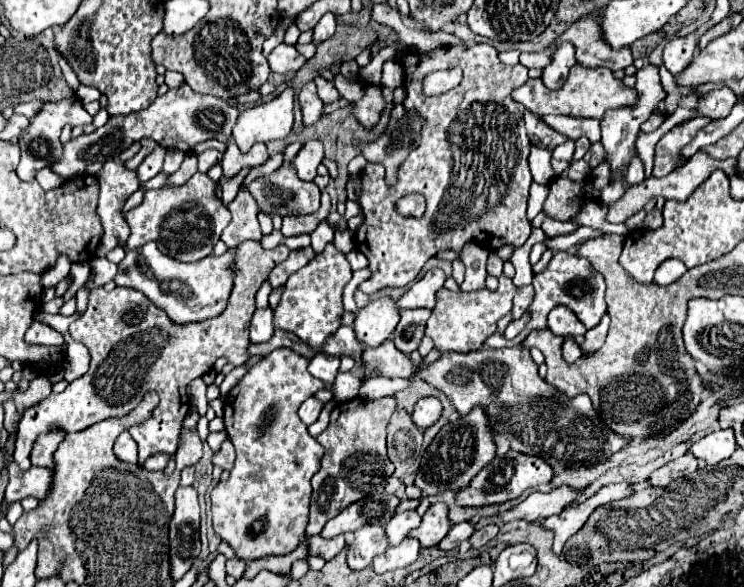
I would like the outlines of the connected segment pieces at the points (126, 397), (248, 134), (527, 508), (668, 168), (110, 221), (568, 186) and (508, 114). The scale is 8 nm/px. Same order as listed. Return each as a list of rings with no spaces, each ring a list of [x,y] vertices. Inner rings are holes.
[[[260,242],[240,244],[234,258],[230,306],[216,318],[184,326],[174,324],[164,310],[152,306],[138,290],[114,288],[106,292],[103,287],[93,288],[85,313],[69,327],[72,338],[86,344],[92,354],[90,370],[70,382],[70,432],[80,432],[106,418],[122,418],[140,404],[146,392],[154,390],[160,401],[151,417],[142,424],[130,426],[130,434],[138,444],[138,462],[158,452],[174,454],[182,420],[188,414],[186,386],[194,378],[210,372],[220,356],[226,356],[234,366],[250,360],[248,330],[254,314],[254,294],[268,280],[272,268],[284,262],[288,254],[290,250],[284,244],[272,250],[264,250]]]
[[[286,88],[272,102],[248,108],[238,116],[236,126],[232,128],[232,140],[242,152],[248,152],[256,142],[282,140],[290,134],[294,114],[292,114],[294,92]]]
[[[558,486],[548,494],[542,492],[532,492],[522,504],[512,508],[510,512],[500,514],[502,520],[526,520],[526,522],[536,522],[544,520],[548,516],[560,514],[566,506],[570,506],[580,492],[570,488],[570,486]]]
[[[696,117],[689,119],[688,122],[674,126],[670,132],[666,132],[654,150],[654,176],[666,176],[674,170],[676,164],[676,154],[686,146],[686,142],[690,142],[694,136],[706,124],[710,123],[709,118]]]
[[[106,160],[104,168],[98,172],[100,182],[100,202],[98,214],[104,226],[102,246],[110,240],[112,248],[126,248],[126,240],[130,236],[130,228],[122,218],[122,206],[130,194],[138,190],[138,180],[134,180],[134,172],[126,170],[122,162]]]
[[[556,176],[548,186],[542,212],[554,220],[570,220],[592,200],[600,200],[600,190],[592,186],[590,178],[574,182],[566,176]]]
[[[474,44],[466,50],[462,50],[460,46],[442,46],[432,50],[430,56],[406,52],[400,54],[398,60],[402,62],[406,72],[406,98],[403,104],[406,110],[414,108],[416,114],[422,116],[422,140],[418,148],[414,148],[402,162],[398,170],[398,182],[394,186],[386,184],[386,172],[382,164],[368,164],[362,170],[364,190],[360,204],[364,208],[364,224],[358,228],[354,240],[356,248],[368,258],[368,268],[372,270],[372,278],[358,286],[358,290],[362,290],[364,294],[374,294],[384,288],[400,288],[410,284],[418,276],[422,266],[440,250],[460,252],[462,246],[472,240],[478,242],[482,248],[488,248],[494,238],[498,250],[506,244],[522,246],[530,236],[530,222],[526,218],[526,200],[532,182],[532,174],[526,160],[530,154],[530,140],[526,136],[522,118],[524,108],[510,100],[510,92],[528,80],[528,68],[524,68],[522,64],[502,64],[498,60],[498,52],[490,48],[490,44]],[[454,66],[460,66],[464,72],[464,78],[458,88],[438,96],[426,96],[422,92],[424,74]],[[414,192],[420,192],[426,198],[424,216],[418,220],[398,216],[398,212],[394,210],[396,200]]]

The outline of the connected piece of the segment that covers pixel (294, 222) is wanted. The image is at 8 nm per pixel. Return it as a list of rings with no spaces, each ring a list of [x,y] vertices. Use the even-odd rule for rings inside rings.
[[[324,190],[322,192],[322,204],[320,204],[320,210],[310,214],[310,216],[288,216],[284,218],[284,224],[282,224],[282,234],[284,236],[292,236],[292,232],[314,232],[314,228],[328,218],[328,212],[330,212],[330,196],[328,192]]]

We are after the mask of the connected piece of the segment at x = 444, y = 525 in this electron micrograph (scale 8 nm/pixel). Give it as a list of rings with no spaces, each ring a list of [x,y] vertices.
[[[432,504],[428,508],[428,512],[424,514],[420,526],[410,530],[408,536],[416,538],[422,548],[432,548],[448,534],[448,530],[450,530],[450,522],[448,522],[446,506],[444,504]]]

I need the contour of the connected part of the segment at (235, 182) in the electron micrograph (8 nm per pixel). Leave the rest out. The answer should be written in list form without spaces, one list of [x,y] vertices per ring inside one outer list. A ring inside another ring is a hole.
[[[244,168],[244,170],[242,170],[238,176],[236,176],[236,178],[226,180],[226,182],[220,182],[220,184],[222,184],[222,192],[224,192],[224,202],[226,202],[226,204],[230,204],[230,202],[236,198],[238,188],[240,188],[240,182],[246,178],[248,170],[250,170],[250,168]]]

